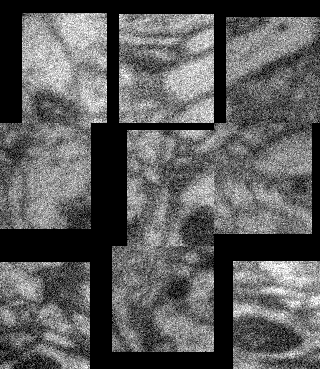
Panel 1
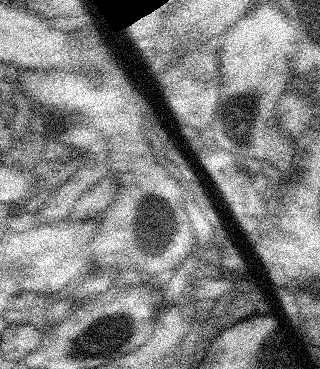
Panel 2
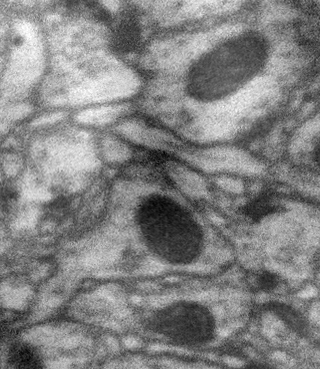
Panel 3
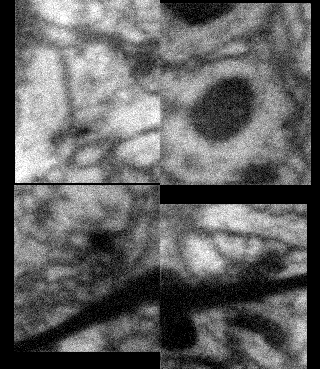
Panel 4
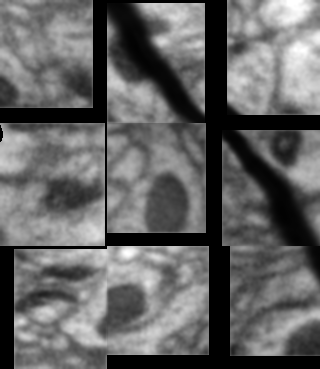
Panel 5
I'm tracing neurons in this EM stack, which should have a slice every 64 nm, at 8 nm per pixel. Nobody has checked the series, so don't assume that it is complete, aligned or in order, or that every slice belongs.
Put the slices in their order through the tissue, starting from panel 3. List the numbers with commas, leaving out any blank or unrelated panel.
3, 4, 5, 2, 1

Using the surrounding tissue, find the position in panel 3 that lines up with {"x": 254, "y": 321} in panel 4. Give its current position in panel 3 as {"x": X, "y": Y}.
{"x": 270, "y": 307}

